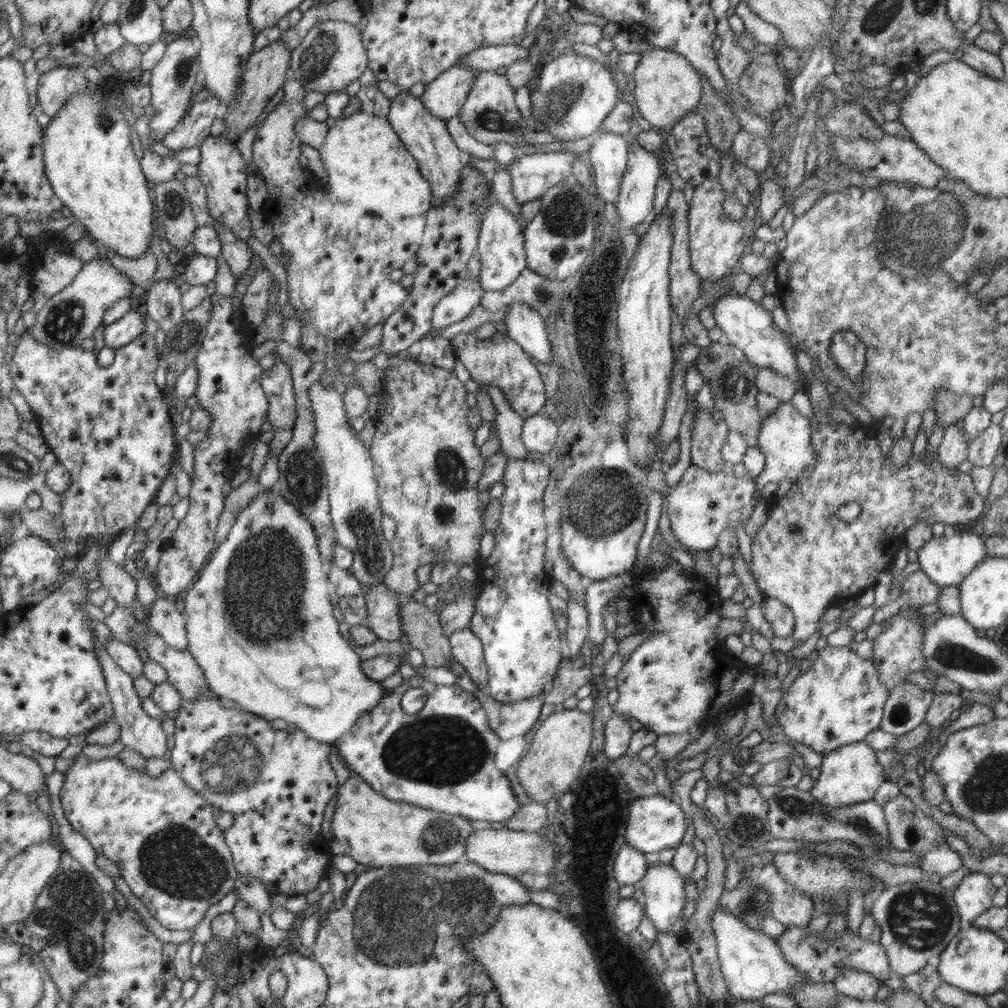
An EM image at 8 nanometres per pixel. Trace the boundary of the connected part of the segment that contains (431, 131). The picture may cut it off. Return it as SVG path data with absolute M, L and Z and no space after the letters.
M402 89L390 103L386 117L408 152L416 159L421 175L430 184L431 204L443 204L455 193L461 180L462 169L466 166L462 151L448 133L446 121L428 112L421 98L412 97L408 90Z

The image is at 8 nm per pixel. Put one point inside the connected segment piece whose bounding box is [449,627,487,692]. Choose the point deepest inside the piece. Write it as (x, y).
(467, 649)

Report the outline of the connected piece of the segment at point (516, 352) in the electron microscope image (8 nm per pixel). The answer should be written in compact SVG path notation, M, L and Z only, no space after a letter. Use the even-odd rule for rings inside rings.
M472 330L468 334L458 333L450 341L450 344L458 356L458 360L471 374L471 379L478 384L497 386L505 394L510 406L523 420L542 410L542 407L546 404L547 396L540 373L534 366L531 357L514 340L511 340L508 334L498 332L492 339L483 341L476 338ZM503 338L506 342L505 345L497 341Z

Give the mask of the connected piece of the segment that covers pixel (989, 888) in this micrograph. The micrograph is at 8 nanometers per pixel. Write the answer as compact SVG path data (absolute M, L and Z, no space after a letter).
M970 872L953 891L960 919L973 924L980 914L993 906L992 897L996 891L990 876Z

